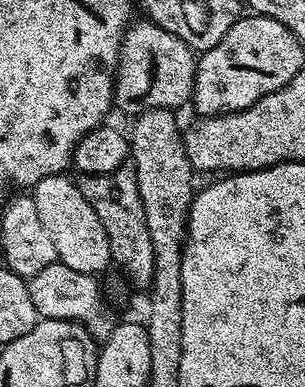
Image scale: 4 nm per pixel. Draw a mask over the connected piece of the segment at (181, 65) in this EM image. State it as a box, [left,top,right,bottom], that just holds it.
[115,18,196,113]

